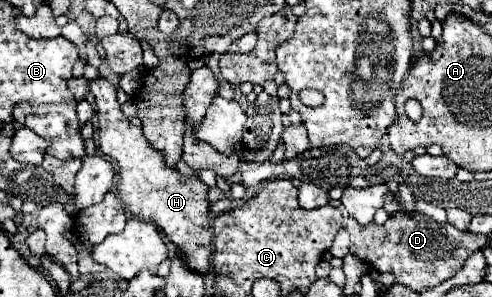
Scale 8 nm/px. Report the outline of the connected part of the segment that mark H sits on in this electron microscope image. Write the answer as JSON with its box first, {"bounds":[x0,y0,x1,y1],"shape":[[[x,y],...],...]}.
{"bounds":[89,76,211,272],"shape":[[[99,76],[89,80],[89,92],[97,102],[97,136],[99,136],[99,152],[113,158],[119,166],[117,190],[123,204],[131,210],[133,216],[145,218],[157,224],[169,240],[183,250],[185,260],[193,270],[207,272],[209,270],[209,254],[211,254],[211,226],[209,226],[209,200],[207,186],[195,176],[181,174],[165,166],[163,156],[145,140],[141,132],[139,118],[127,118],[119,110],[119,102],[115,98],[115,86],[107,82],[107,78]]]}

